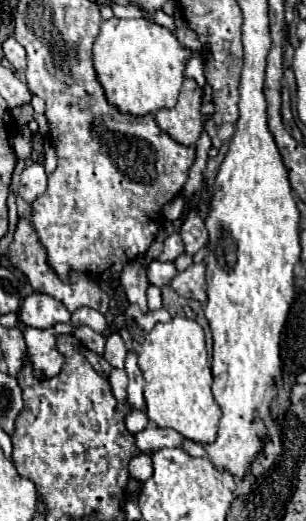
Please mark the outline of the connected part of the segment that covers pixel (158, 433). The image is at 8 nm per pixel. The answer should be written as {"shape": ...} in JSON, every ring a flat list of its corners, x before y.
{"shape":[[149,426,147,430,135,434,137,438,137,446,141,452,145,454,153,454,155,450,167,448,167,446,183,446,185,438,169,428,157,428,157,426]]}

